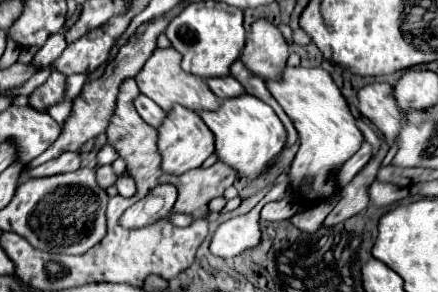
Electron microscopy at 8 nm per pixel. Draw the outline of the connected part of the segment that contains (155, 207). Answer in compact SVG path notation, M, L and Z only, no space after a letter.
M157 185L153 193L133 203L119 219L119 223L127 229L147 227L161 219L167 219L175 227L187 227L191 223L189 215L181 215L173 211L175 203L175 187L173 185Z

